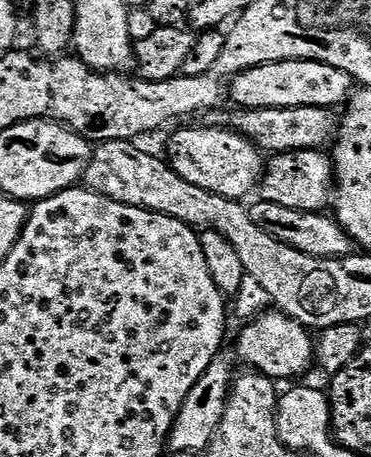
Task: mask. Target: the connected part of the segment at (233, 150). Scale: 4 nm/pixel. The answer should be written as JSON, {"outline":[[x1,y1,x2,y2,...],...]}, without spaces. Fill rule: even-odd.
{"outline":[[205,124,199,126,199,130,178,130,171,136,170,168,188,180,188,184,196,184,196,188,216,192,225,198,245,199,245,194,259,185,264,169,264,158,258,147,236,130]]}

